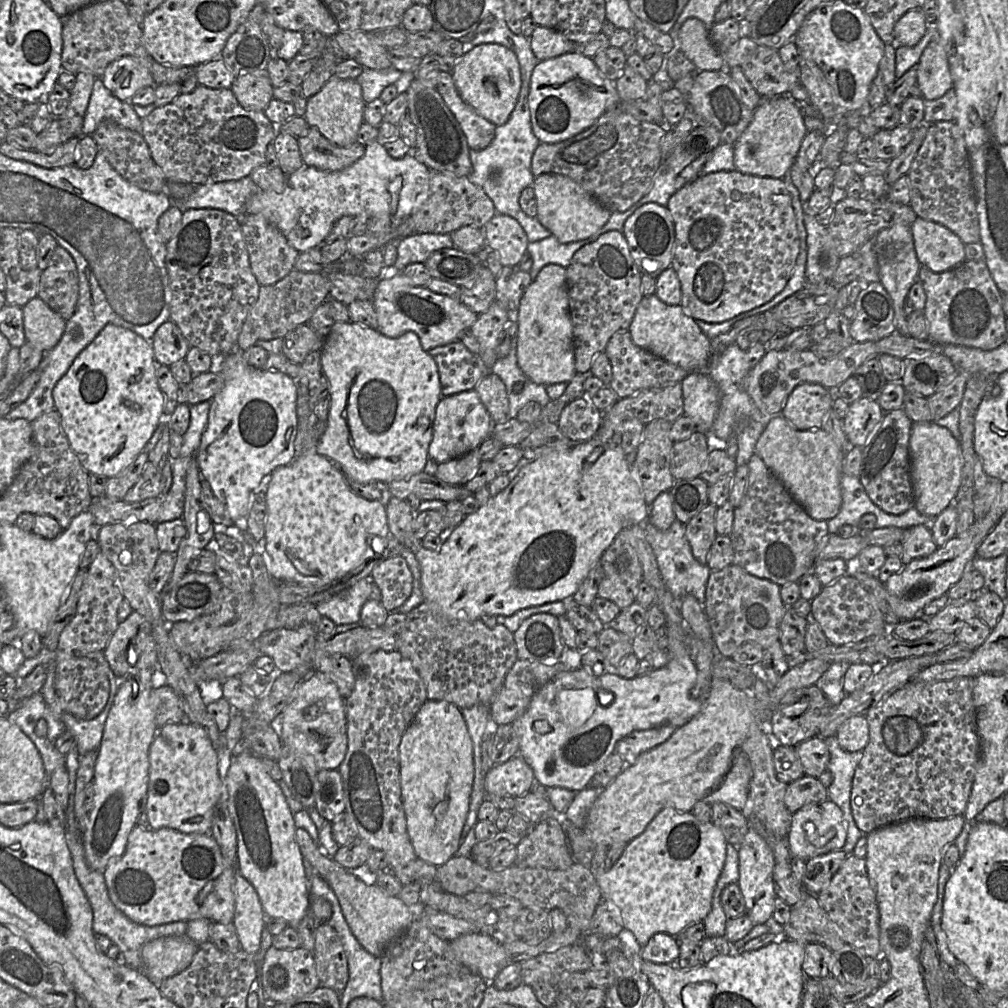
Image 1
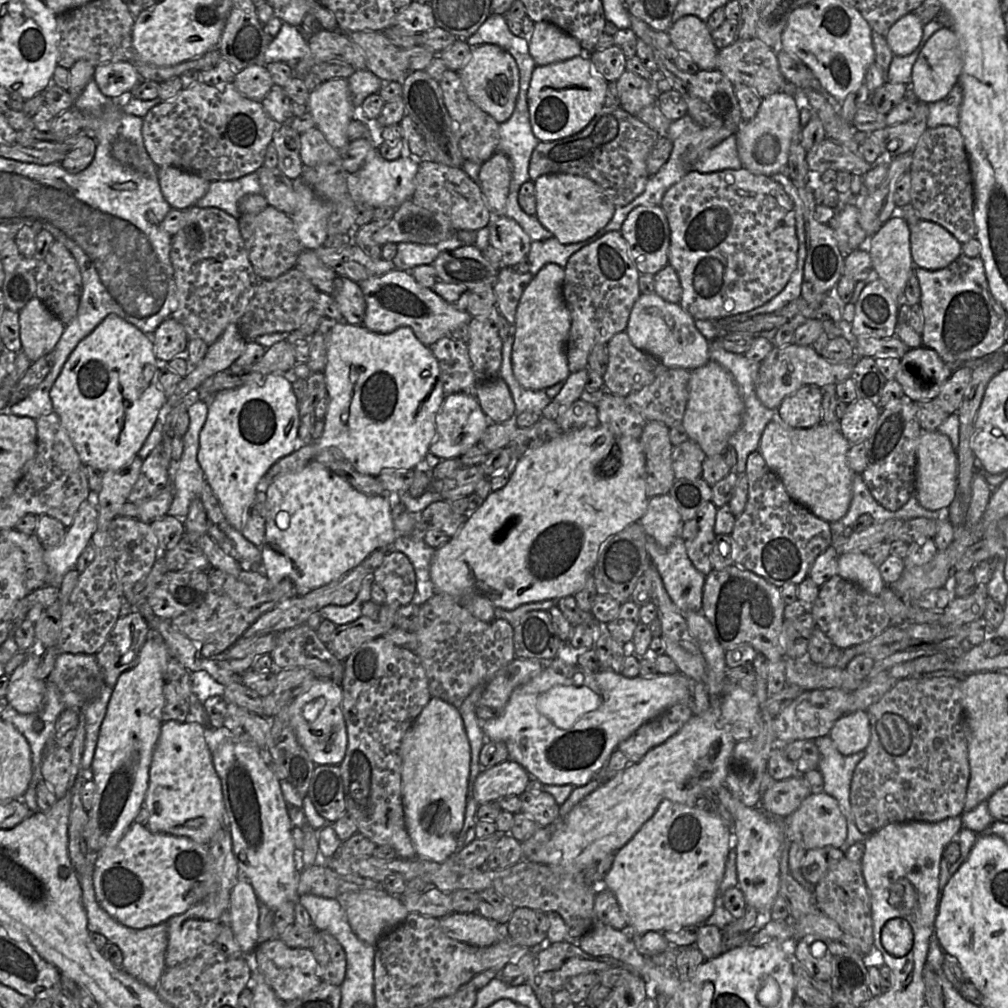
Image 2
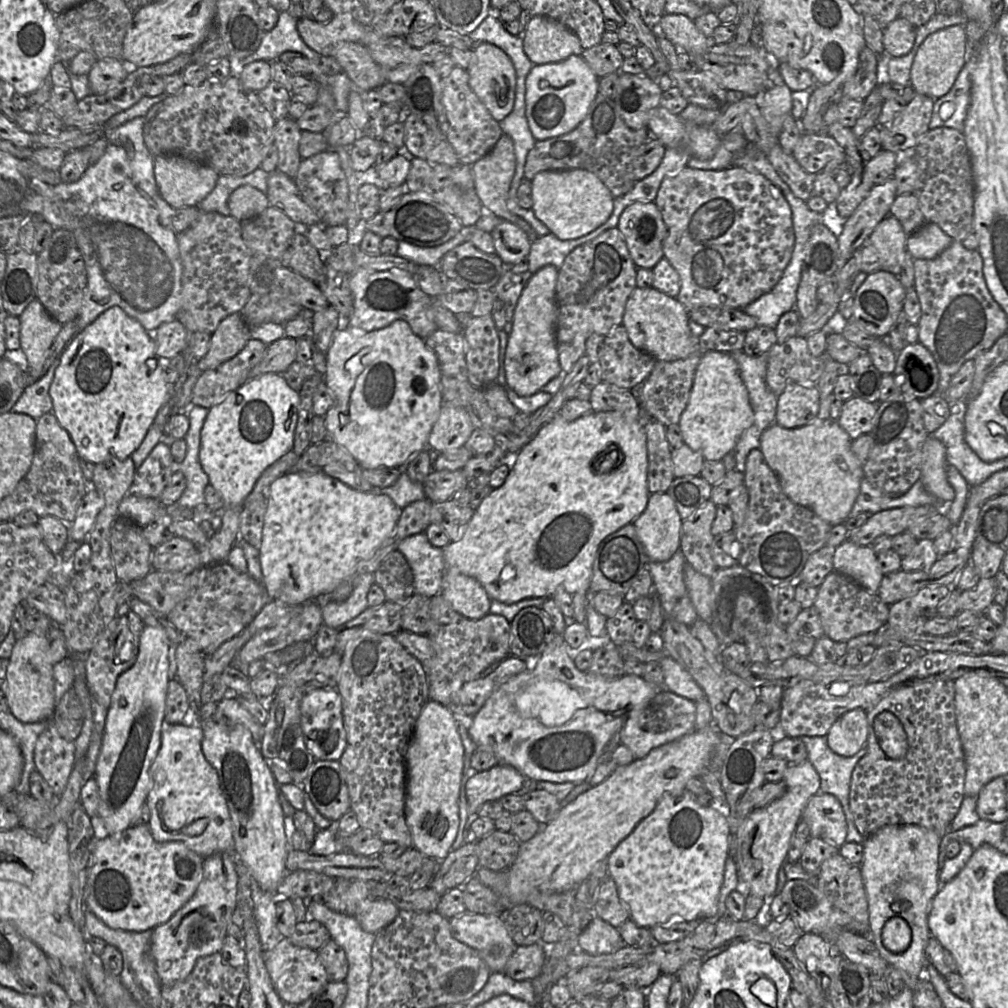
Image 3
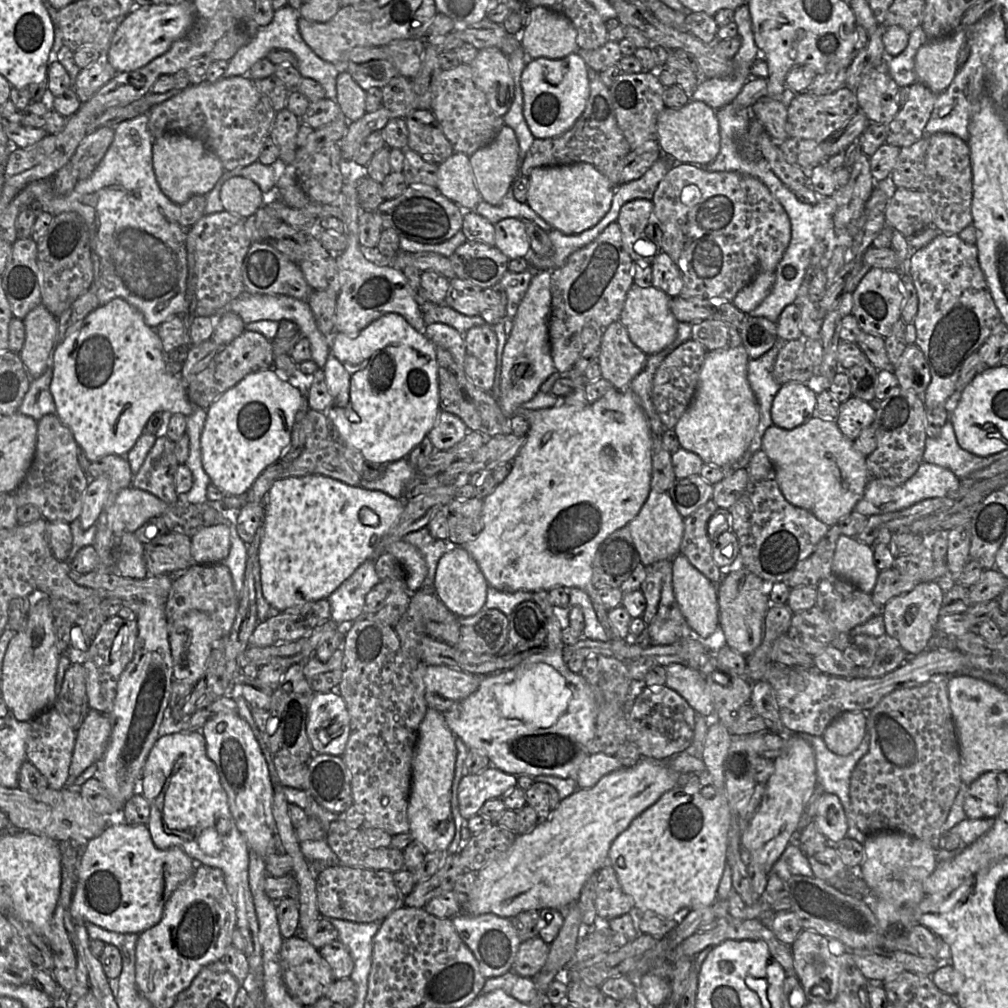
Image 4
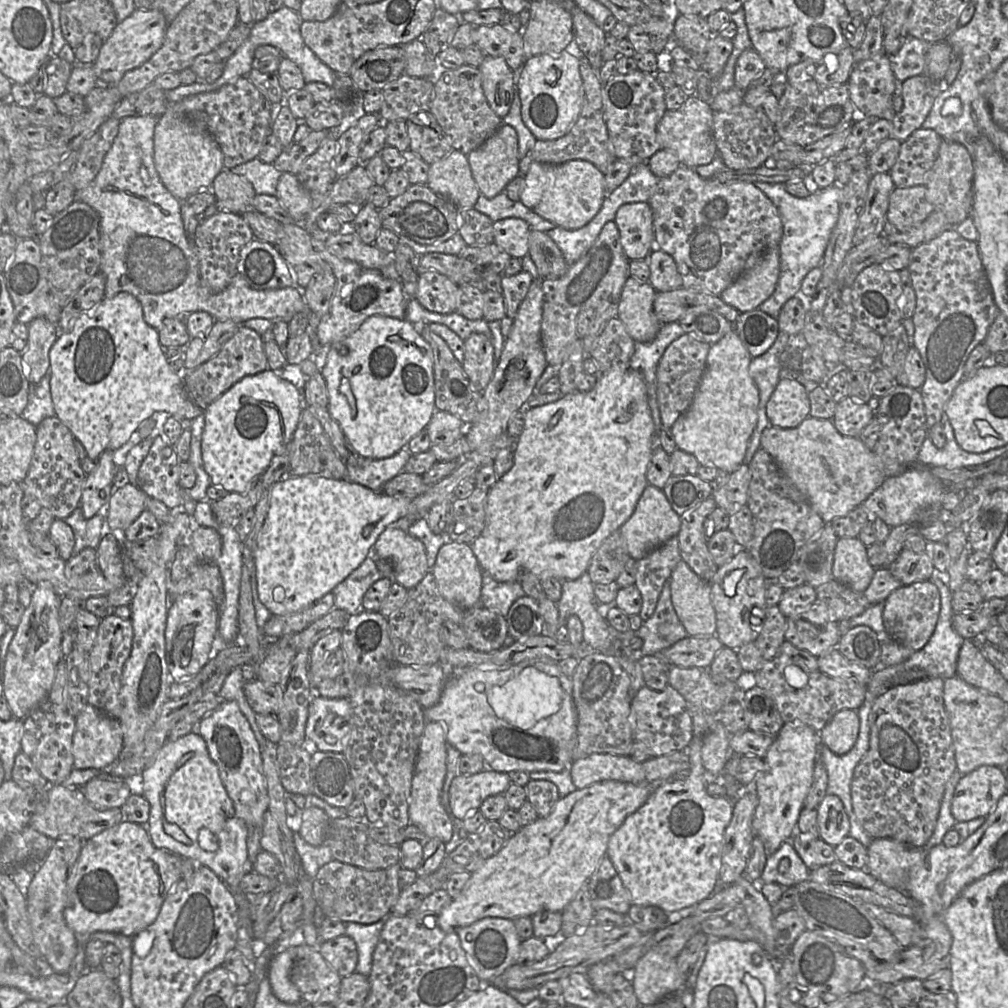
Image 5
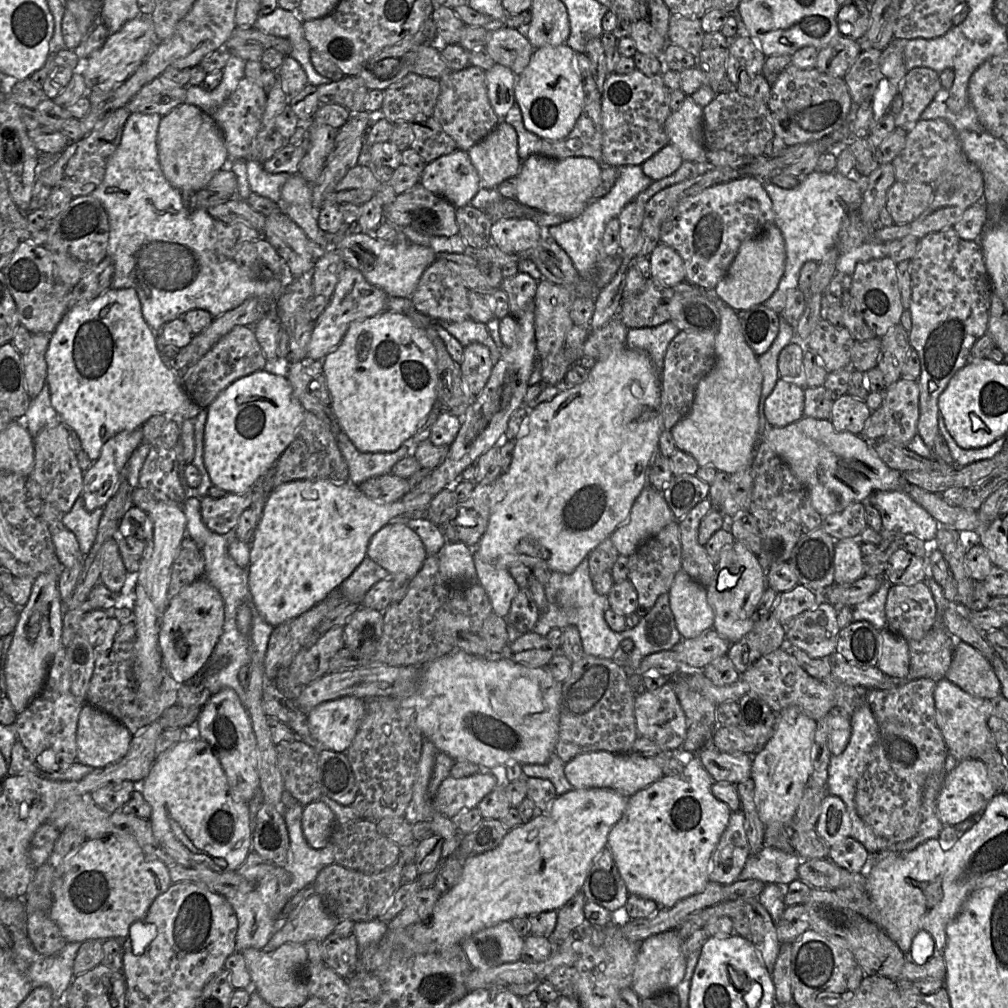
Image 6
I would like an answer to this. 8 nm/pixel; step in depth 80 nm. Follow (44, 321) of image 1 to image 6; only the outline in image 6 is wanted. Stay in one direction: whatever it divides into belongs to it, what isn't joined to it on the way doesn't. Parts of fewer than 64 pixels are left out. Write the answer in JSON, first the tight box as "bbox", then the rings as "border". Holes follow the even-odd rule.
{"bbox":[22,333,51,398],"border":[[[37,333],[31,336],[27,350],[22,354],[26,389],[31,398],[35,398],[47,382],[47,362],[45,355],[51,334]]]}

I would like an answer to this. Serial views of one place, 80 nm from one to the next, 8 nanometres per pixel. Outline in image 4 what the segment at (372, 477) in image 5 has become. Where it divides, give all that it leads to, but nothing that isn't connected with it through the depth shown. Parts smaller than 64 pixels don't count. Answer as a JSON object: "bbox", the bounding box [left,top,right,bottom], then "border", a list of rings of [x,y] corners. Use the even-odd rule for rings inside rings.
{"bbox":[360,457,416,499],"border":[[[407,457],[385,465],[383,476],[375,481],[360,481],[364,489],[383,492],[392,498],[402,499],[405,484],[416,474]]]}

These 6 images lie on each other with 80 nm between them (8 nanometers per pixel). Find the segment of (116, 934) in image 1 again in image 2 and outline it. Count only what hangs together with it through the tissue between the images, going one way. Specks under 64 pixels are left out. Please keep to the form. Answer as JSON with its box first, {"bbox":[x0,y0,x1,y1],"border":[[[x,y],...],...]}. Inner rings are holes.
{"bbox":[77,860,167,990],"border":[[[93,860],[91,865],[87,866],[87,871],[77,876],[82,888],[82,901],[86,911],[88,930],[90,933],[101,934],[106,937],[109,943],[118,946],[123,955],[122,969],[148,987],[156,990],[160,978],[166,969],[167,923],[161,923],[143,929],[133,929],[122,925],[103,910],[95,898],[93,887]]]}

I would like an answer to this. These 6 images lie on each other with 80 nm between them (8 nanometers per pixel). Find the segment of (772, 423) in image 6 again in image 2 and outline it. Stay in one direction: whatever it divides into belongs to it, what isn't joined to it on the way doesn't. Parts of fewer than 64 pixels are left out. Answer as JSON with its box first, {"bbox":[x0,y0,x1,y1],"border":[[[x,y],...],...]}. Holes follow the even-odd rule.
{"bbox":[778,384,822,428],"border":[[[808,384],[783,399],[778,419],[792,428],[810,428],[822,421],[822,388]]]}

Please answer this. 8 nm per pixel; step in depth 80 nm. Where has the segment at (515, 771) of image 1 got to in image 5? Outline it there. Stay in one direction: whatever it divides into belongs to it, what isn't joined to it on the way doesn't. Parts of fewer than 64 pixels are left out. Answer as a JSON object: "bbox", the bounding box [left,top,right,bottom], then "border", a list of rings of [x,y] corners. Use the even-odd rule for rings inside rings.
{"bbox":[450,766,510,819],"border":[[[487,766],[475,774],[460,774],[450,785],[450,811],[455,817],[464,819],[473,811],[479,811],[487,797],[503,794],[510,784],[508,773],[495,771]]]}

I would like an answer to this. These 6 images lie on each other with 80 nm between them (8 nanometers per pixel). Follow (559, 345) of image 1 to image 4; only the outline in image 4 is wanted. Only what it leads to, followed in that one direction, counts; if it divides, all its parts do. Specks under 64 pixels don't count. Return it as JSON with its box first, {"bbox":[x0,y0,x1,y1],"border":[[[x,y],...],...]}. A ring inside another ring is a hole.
{"bbox":[497,270,556,417],"border":[[[552,270],[535,272],[529,287],[521,300],[512,322],[503,354],[501,378],[497,403],[503,414],[513,417],[514,411],[531,400],[540,391],[540,386],[556,372],[551,356],[548,325],[551,313],[551,273]]]}

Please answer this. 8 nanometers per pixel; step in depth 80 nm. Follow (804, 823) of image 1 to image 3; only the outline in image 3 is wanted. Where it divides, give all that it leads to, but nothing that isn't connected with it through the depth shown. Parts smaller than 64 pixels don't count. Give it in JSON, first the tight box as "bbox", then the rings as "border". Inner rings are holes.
{"bbox":[801,793,847,848],"border":[[[827,793],[812,796],[801,819],[809,826],[809,836],[820,838],[840,848],[846,842],[847,824],[839,800]]]}

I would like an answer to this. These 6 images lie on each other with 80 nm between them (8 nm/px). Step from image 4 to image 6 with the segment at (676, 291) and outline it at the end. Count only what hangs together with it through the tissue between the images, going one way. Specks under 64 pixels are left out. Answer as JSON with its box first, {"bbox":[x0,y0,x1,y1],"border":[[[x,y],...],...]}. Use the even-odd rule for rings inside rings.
{"bbox":[649,242,686,286],"border":[[[660,242],[649,256],[651,278],[657,282],[675,286],[686,281],[684,263],[678,252]]]}

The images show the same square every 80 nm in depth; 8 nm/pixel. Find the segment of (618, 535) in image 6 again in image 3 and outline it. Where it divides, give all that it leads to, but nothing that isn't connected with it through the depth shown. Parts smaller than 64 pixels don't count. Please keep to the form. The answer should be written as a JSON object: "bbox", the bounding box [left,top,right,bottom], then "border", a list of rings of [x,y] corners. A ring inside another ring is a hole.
{"bbox":[633,492,682,561],"border":[[[667,492],[649,495],[646,509],[633,525],[650,561],[668,561],[679,550],[682,521]]]}

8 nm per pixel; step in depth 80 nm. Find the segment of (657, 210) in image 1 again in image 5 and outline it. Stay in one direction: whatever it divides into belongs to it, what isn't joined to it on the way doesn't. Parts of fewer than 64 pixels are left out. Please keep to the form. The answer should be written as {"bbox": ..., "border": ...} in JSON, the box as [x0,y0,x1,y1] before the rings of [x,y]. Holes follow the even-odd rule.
{"bbox":[614,202,660,262],"border":[[[648,202],[623,204],[618,209],[614,221],[620,231],[620,241],[625,255],[630,260],[647,259],[648,262],[651,252],[660,249],[655,237],[652,209]]]}

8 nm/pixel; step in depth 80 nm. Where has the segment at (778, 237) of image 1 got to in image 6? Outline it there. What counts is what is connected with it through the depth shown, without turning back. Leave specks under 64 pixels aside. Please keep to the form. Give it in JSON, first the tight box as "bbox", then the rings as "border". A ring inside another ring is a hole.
{"bbox":[660,176,774,289],"border":[[[744,176],[711,186],[682,200],[669,219],[662,225],[660,241],[671,246],[681,256],[687,282],[704,289],[714,289],[726,275],[741,244],[746,240],[757,238],[771,223],[774,223],[773,205],[763,188],[762,180]]]}

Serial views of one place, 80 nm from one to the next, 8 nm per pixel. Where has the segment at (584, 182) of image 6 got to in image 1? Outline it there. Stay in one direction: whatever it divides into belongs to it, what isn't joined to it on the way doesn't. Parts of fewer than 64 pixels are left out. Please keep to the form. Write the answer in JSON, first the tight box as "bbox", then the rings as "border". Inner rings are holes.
{"bbox":[533,174,612,243],"border":[[[542,174],[535,177],[533,189],[537,199],[536,218],[561,243],[590,237],[606,224],[612,213],[577,182],[564,175]]]}

